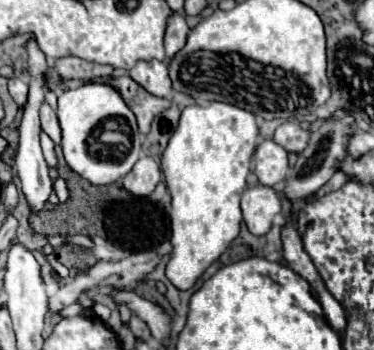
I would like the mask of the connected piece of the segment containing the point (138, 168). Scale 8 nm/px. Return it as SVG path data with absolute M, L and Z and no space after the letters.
M141 157L135 163L135 167L125 175L123 187L137 197L149 197L159 181L161 181L159 165L151 157Z

